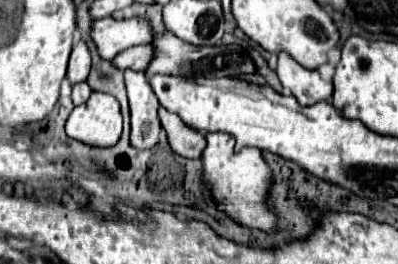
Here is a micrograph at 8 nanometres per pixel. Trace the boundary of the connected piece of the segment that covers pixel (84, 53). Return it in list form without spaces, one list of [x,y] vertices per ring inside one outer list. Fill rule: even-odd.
[[[78,41],[72,49],[70,55],[70,65],[68,65],[68,79],[70,83],[78,83],[82,79],[88,77],[90,71],[90,49],[86,45],[86,41]]]

